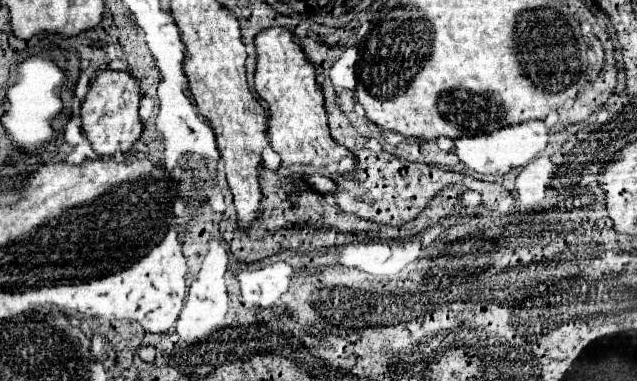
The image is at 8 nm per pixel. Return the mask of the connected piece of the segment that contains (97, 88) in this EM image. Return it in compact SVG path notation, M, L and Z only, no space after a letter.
M104 69L92 81L82 103L82 127L92 149L102 157L112 157L116 151L128 151L142 135L142 121L138 117L140 83L128 71Z

